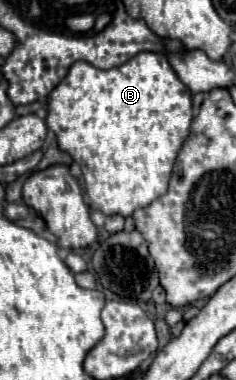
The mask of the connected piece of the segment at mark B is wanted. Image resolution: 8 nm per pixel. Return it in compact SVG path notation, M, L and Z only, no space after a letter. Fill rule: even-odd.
M140 52L126 64L110 70L98 70L88 62L74 62L66 78L50 92L46 124L56 134L60 150L70 154L82 168L90 208L126 218L168 190L176 154L192 124L192 94L160 52Z

